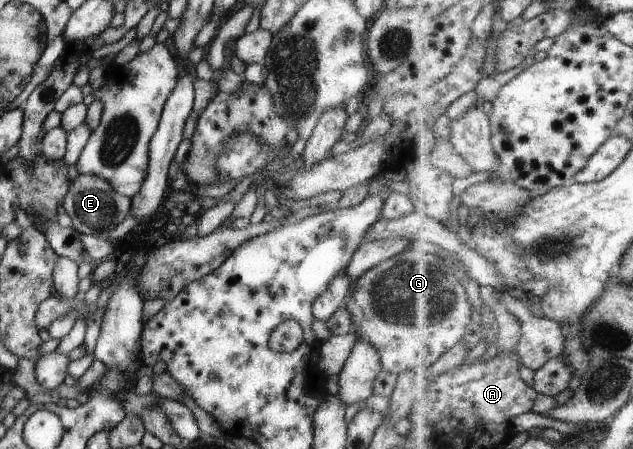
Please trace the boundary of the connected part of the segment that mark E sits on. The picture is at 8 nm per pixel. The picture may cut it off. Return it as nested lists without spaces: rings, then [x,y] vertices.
[[[77,175],[69,180],[69,186],[60,204],[71,219],[72,228],[79,235],[100,235],[119,224],[129,212],[130,198],[117,194],[113,187],[95,175]]]

